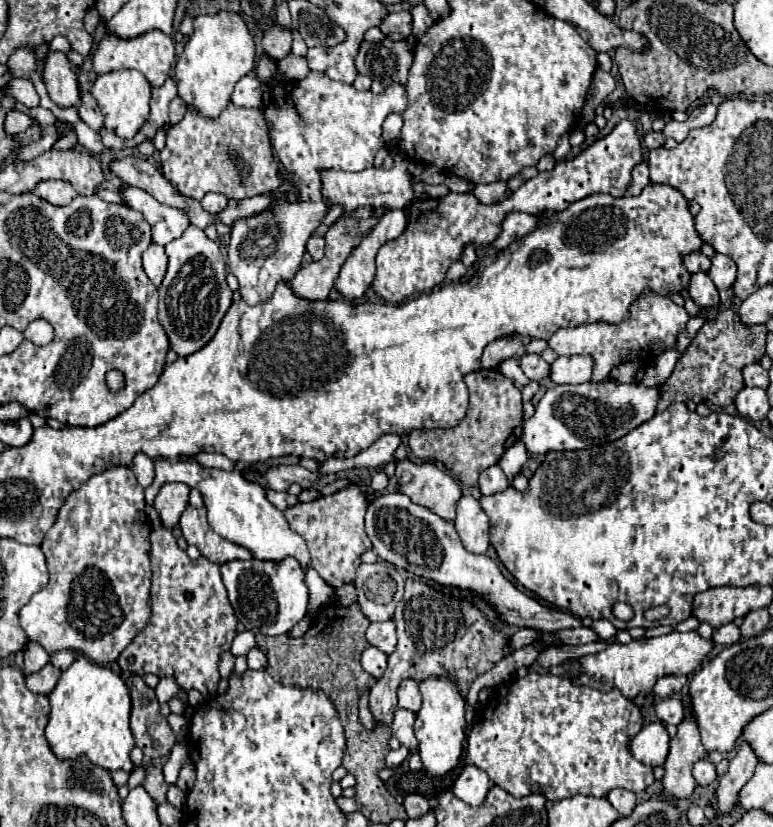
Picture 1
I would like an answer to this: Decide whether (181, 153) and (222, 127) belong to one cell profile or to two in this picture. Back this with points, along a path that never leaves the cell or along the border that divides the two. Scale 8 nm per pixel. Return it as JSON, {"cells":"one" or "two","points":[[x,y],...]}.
{"cells":"one","points":[[203,135]]}

